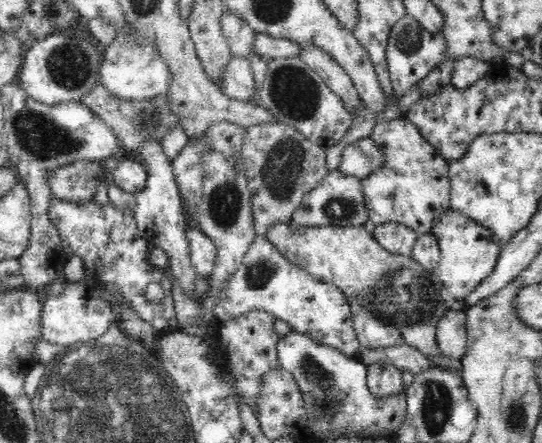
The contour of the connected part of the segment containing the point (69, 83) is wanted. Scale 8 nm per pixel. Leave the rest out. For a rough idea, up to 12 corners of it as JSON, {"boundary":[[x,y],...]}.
{"boundary":[[52,34],[25,52],[17,82],[49,106],[99,84],[102,54]]}

